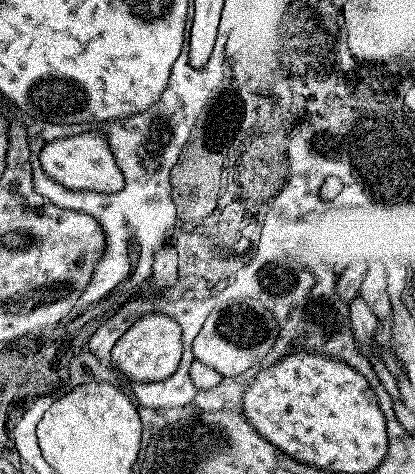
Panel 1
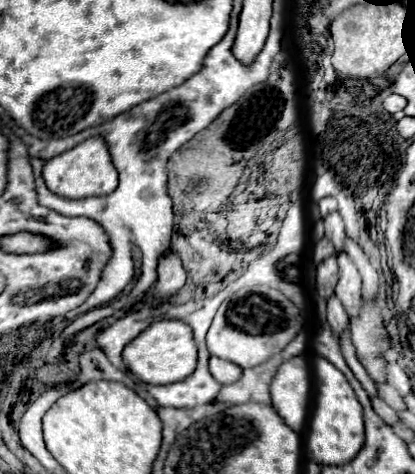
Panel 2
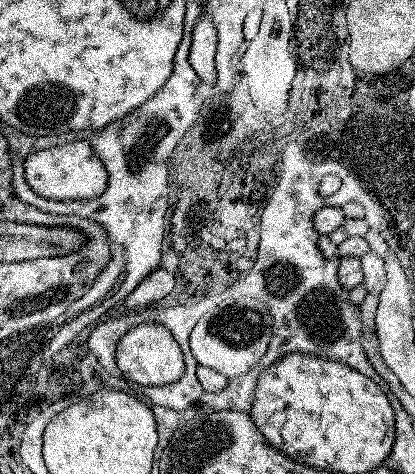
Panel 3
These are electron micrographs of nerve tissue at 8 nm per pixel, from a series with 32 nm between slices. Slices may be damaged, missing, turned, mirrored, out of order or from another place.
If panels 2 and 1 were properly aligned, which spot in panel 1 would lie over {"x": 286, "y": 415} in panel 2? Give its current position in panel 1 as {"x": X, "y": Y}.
{"x": 259, "y": 424}

